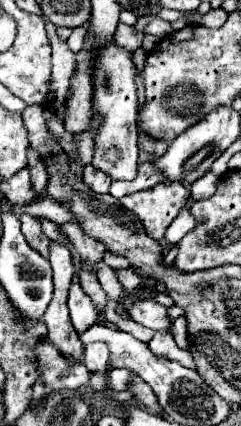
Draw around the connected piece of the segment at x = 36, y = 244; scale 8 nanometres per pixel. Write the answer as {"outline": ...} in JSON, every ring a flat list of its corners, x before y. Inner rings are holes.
{"outline":[[22,215,20,221,22,221,22,233,24,233,26,241,30,243,30,247,36,249,44,259,48,259,52,241,44,235,42,223,36,217,30,217,30,215]]}

